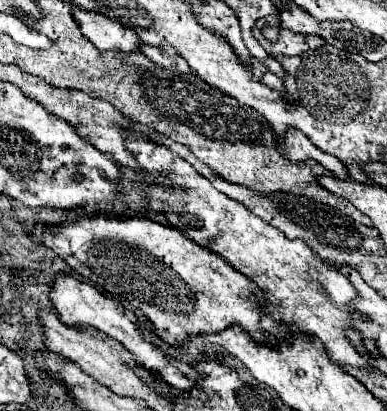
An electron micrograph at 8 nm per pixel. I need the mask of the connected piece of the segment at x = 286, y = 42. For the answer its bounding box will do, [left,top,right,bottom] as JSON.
[253,16,325,58]

